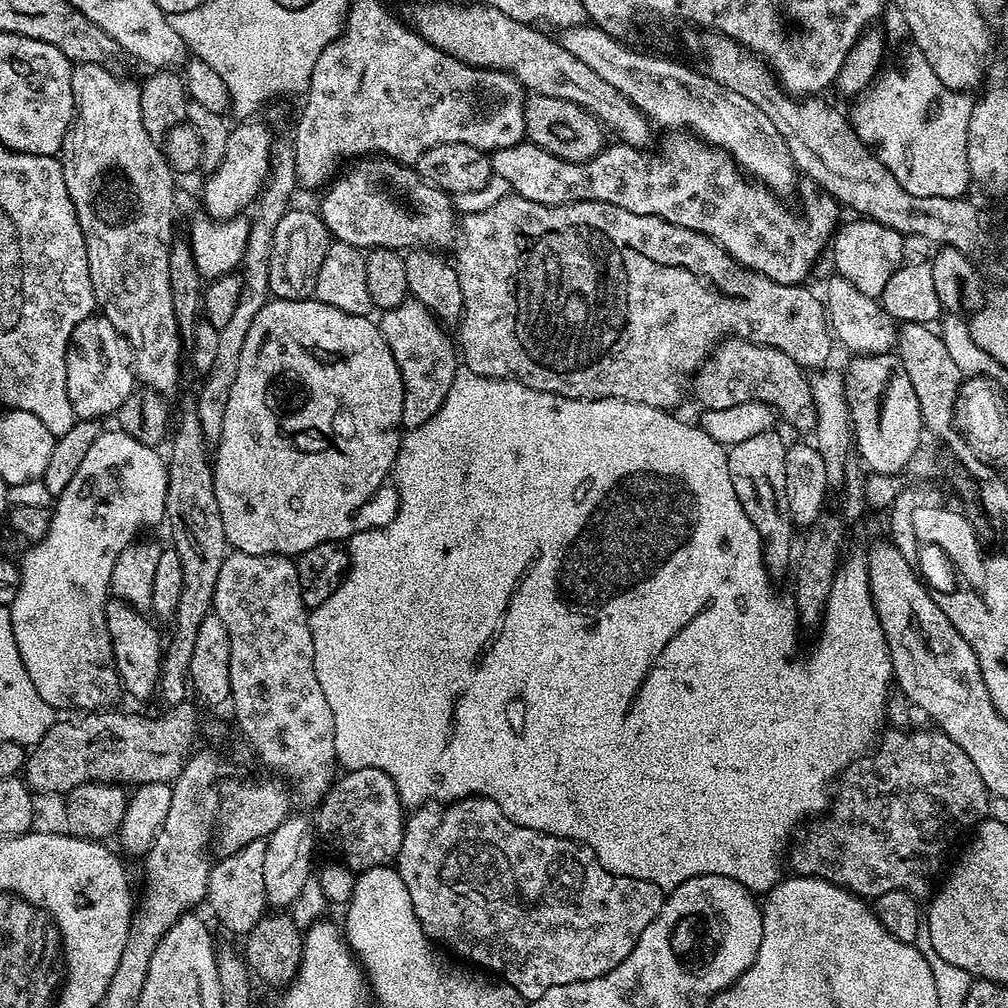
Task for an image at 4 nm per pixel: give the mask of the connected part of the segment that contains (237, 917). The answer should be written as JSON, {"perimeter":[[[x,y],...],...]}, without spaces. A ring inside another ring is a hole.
{"perimeter":[[[263,839],[249,842],[242,850],[217,859],[217,864],[215,861],[211,865],[208,874],[206,904],[212,907],[212,912],[220,919],[221,926],[239,938],[246,937],[254,930],[255,924],[266,912],[264,883],[262,882],[264,845]]]}

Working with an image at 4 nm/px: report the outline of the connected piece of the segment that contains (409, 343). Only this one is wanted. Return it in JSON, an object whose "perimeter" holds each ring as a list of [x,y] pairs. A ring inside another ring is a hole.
{"perimeter":[[[409,298],[396,308],[387,309],[379,319],[380,332],[386,338],[400,377],[403,380],[403,418],[405,429],[417,428],[425,424],[441,406],[453,378],[458,371],[458,356],[454,342],[444,332],[445,327],[431,312],[416,300]]]}

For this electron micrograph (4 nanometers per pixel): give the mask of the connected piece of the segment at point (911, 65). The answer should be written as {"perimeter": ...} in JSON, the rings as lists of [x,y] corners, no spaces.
{"perimeter":[[[912,46],[909,49],[893,68],[885,67],[856,100],[857,104],[850,111],[850,123],[861,142],[875,152],[878,159],[888,167],[890,174],[894,174],[902,190],[908,191],[911,196],[948,199],[963,197],[966,193],[964,191],[968,186],[970,188],[966,154],[966,134],[972,113],[969,97],[947,88],[938,74],[934,74],[930,62],[919,48]]]}

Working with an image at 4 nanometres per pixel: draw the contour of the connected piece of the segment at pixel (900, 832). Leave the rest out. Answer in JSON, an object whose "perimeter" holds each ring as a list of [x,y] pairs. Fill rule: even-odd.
{"perimeter":[[[885,731],[884,741],[883,736],[879,741],[880,749],[878,744],[871,753],[872,760],[853,763],[840,773],[840,789],[837,792],[835,789],[830,811],[812,822],[817,824],[809,826],[804,841],[792,852],[792,864],[796,867],[793,869],[799,875],[828,880],[837,888],[855,892],[861,898],[875,898],[894,890],[923,898],[933,891],[940,863],[952,839],[967,828],[968,831],[975,829],[989,815],[990,793],[968,755],[945,732],[931,731]]]}

